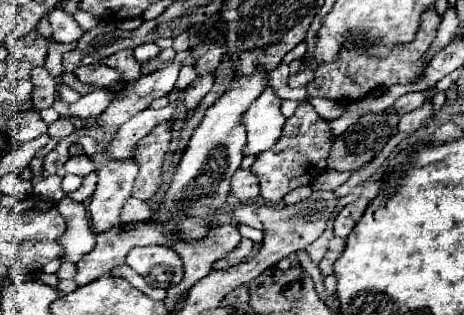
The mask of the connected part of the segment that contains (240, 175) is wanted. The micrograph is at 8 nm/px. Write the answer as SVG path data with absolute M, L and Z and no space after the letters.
M238 170L232 176L232 196L238 202L254 202L258 198L258 180L250 170Z

